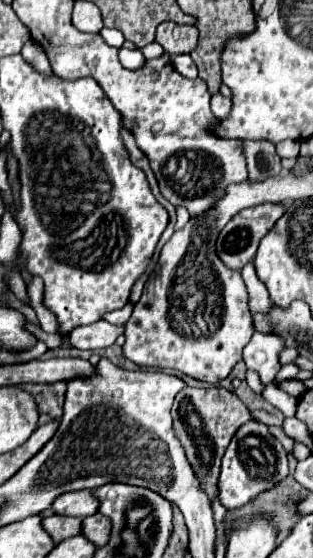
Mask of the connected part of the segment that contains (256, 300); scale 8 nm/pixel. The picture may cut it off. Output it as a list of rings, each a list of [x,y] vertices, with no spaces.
[[[253,263],[245,265],[245,269],[241,271],[243,275],[243,281],[249,289],[249,309],[255,313],[255,311],[261,311],[261,313],[267,313],[269,311],[269,305],[271,305],[271,299],[269,299],[269,293],[265,289],[265,285],[257,279],[255,275],[255,267]]]

